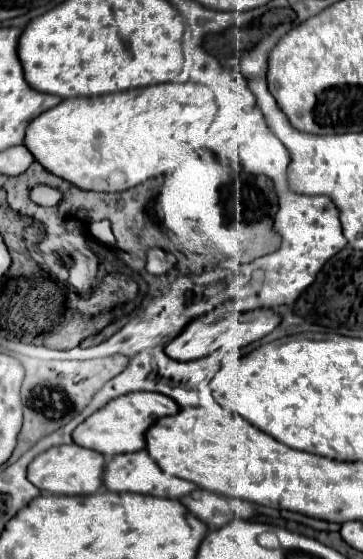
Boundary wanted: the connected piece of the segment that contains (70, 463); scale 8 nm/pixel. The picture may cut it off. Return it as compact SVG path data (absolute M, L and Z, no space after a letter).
M79 444L49 448L47 452L39 454L27 468L27 478L39 490L47 490L51 494L95 494L103 484L103 470L105 470L105 456L83 448Z

